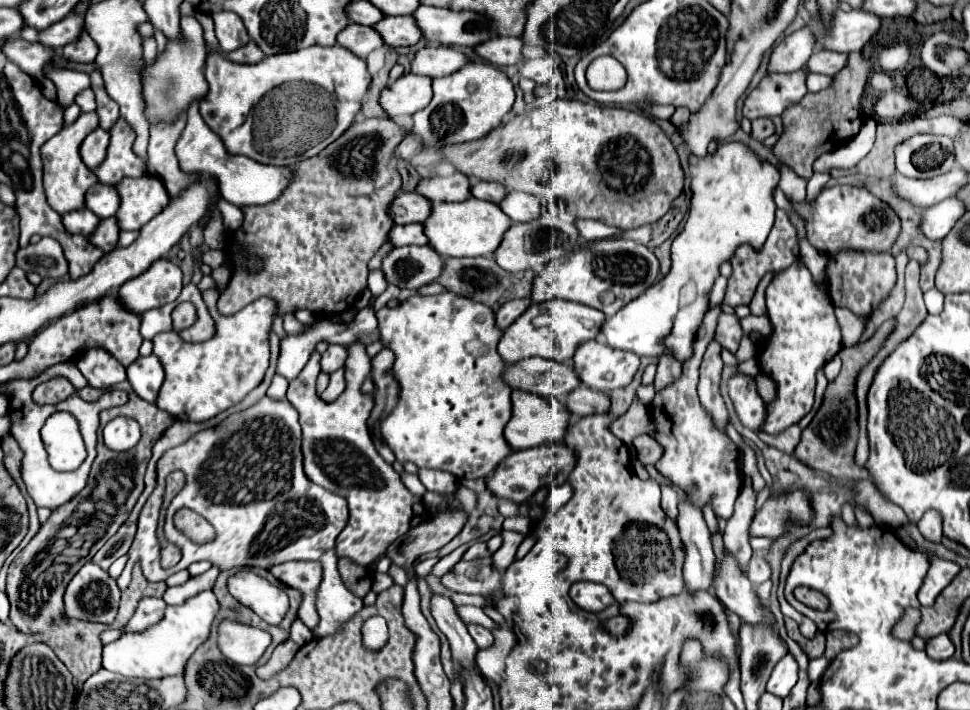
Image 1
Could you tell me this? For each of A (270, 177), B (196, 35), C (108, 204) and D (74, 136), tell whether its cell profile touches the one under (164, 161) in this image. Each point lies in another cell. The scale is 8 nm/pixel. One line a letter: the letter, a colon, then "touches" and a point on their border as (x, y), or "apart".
A: touches (175, 153)
B: touches (167, 122)
C: apart
D: apart

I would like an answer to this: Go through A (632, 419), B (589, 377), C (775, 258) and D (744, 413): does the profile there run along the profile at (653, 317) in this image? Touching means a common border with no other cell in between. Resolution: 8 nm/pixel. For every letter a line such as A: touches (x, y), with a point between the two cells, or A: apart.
A: apart
B: touches (618, 348)
C: touches (751, 245)
D: apart

